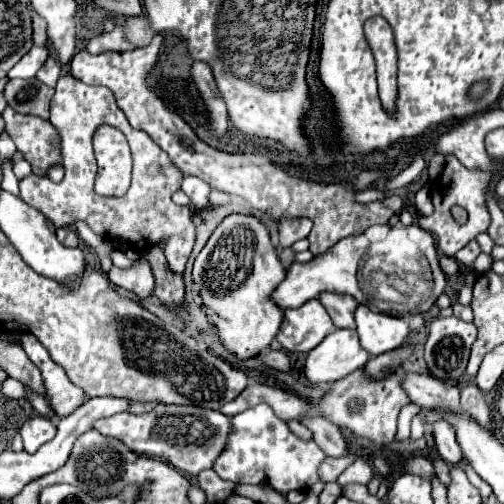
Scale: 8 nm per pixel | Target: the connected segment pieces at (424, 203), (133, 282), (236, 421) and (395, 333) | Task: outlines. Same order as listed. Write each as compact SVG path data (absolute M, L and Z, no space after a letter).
M422 187L418 193L416 193L416 207L426 213L426 215L432 215L434 207L432 207L432 201L430 201L430 193L428 193L428 187Z
M146 257L136 259L136 263L128 269L112 267L108 271L108 279L112 285L122 287L126 291L132 291L140 299L146 299L154 293L154 275L150 269L150 261Z
M260 403L244 413L232 417L232 431L224 453L218 457L214 471L234 483L270 483L282 497L294 489L310 489L318 483L318 465L326 455L316 447L314 441L304 441L296 437L284 421L280 421L274 411Z
M360 305L356 309L354 319L356 319L356 327L358 327L356 331L360 337L360 345L372 357L398 349L410 333L408 323L402 317L374 313L366 305Z

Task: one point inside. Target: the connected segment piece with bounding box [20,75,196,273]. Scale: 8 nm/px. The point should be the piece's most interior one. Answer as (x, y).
(145, 215)

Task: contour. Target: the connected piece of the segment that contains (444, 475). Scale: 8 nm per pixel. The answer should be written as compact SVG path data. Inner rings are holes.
M434 457L434 473L436 473L436 477L438 477L444 485L450 483L450 467L448 467L448 463L444 463L440 457Z

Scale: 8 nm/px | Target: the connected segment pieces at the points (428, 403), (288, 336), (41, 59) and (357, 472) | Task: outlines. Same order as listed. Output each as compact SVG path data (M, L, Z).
M402 373L402 387L406 395L420 407L458 407L460 391L432 375Z
M318 299L298 309L286 309L276 339L286 351L308 353L334 329L330 315Z
M32 47L10 71L8 71L8 77L10 79L30 79L30 77L36 77L38 69L46 63L48 59L48 49L46 47Z
M358 457L340 477L340 483L342 485L348 485L348 483L360 483L360 485L368 485L372 479L374 479L374 469L368 461L364 461L362 457Z

